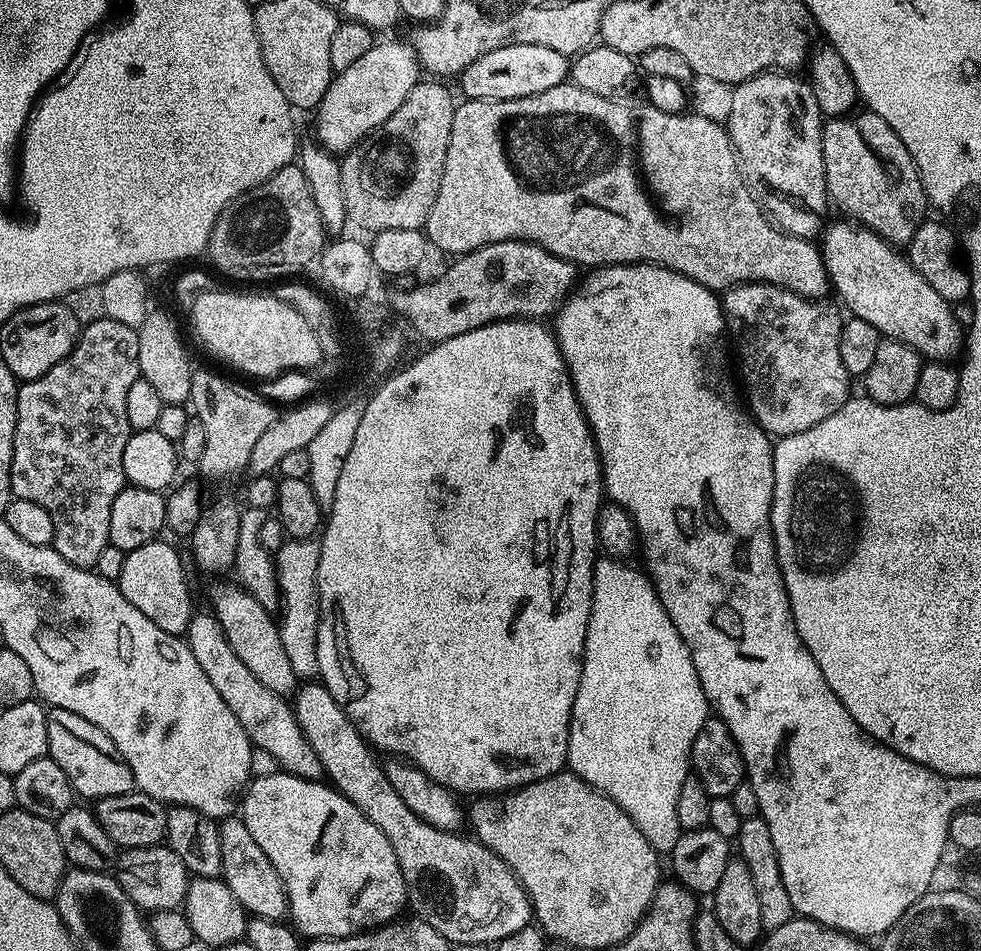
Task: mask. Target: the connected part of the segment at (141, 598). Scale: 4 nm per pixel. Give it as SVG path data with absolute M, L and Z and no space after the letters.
M157 538L146 542L146 546L138 546L138 550L126 552L118 583L126 602L130 602L134 610L142 610L158 630L179 637L187 633L194 615L192 592L188 589L188 576L184 573L180 552L174 545L167 544L164 538Z

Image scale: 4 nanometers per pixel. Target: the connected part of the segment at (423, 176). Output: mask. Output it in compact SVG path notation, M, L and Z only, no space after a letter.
M432 78L416 84L414 90L406 94L406 102L402 102L402 106L398 106L398 110L394 110L384 124L384 141L381 144L369 143L365 152L353 150L340 160L342 194L346 194L348 219L353 225L356 223L358 227L365 228L368 234L382 230L423 229L427 225L434 198L438 198L438 186L442 182L446 162L446 146L450 142L450 122L456 109L454 99L444 84L447 83Z

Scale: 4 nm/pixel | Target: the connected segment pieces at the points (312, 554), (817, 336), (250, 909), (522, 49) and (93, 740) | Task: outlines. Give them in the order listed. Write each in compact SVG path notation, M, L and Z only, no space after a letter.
M285 539L284 545L274 553L276 581L280 586L279 612L281 612L280 614L278 612L278 625L287 660L299 678L316 678L320 674L318 670L318 662L322 658L322 646L318 642L320 595L316 585L319 557L320 545L315 539Z
M738 284L723 293L724 327L731 347L732 344L736 347L736 360L744 379L742 392L746 397L746 407L769 437L802 434L802 430L818 426L822 418L830 418L830 414L850 398L850 377L846 366L842 366L842 354L838 351L838 338L842 338L845 317L840 316L841 309L835 303L824 303L828 302L809 300L773 284Z
M228 818L219 825L222 838L222 879L230 886L230 894L238 898L245 912L252 916L261 916L267 920L283 921L288 916L288 899L282 878L274 870L270 858L266 858L262 846L254 842L250 830L246 830L243 819Z
M515 44L490 50L490 54L482 54L478 62L470 62L470 66L460 73L458 83L465 92L463 95L469 100L513 100L550 90L565 83L569 76L569 57L558 50L550 50L550 46Z
M54 708L48 712L46 728L48 755L58 762L58 766L62 766L77 797L85 796L88 802L95 802L107 796L133 791L132 771L126 758L118 754L118 746L114 746L114 742L106 738L106 734L102 734L94 722L86 722L86 718L70 714L70 710Z

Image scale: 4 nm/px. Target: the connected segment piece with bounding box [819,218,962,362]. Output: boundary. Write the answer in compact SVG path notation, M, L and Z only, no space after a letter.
M840 218L837 224L829 223L825 227L823 240L824 244L819 245L819 250L828 271L829 285L840 295L839 303L845 309L848 307L852 316L870 322L870 326L879 330L881 337L900 340L928 360L948 362L956 351L956 355L961 351L962 326L954 318L952 304L944 300L942 294L938 294L938 290L934 290L934 286L930 286L930 282L918 274L918 270L914 270L907 255L899 247L889 244L876 232L844 218Z

